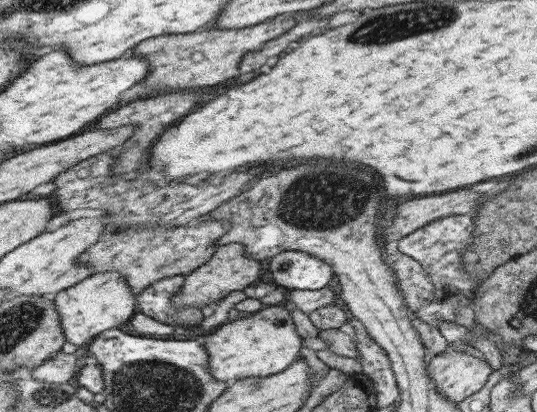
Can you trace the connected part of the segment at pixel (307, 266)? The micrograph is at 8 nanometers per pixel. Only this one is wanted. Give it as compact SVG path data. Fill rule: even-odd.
M283 252L275 255L269 261L267 271L272 281L286 291L323 288L334 275L331 266L302 252Z

